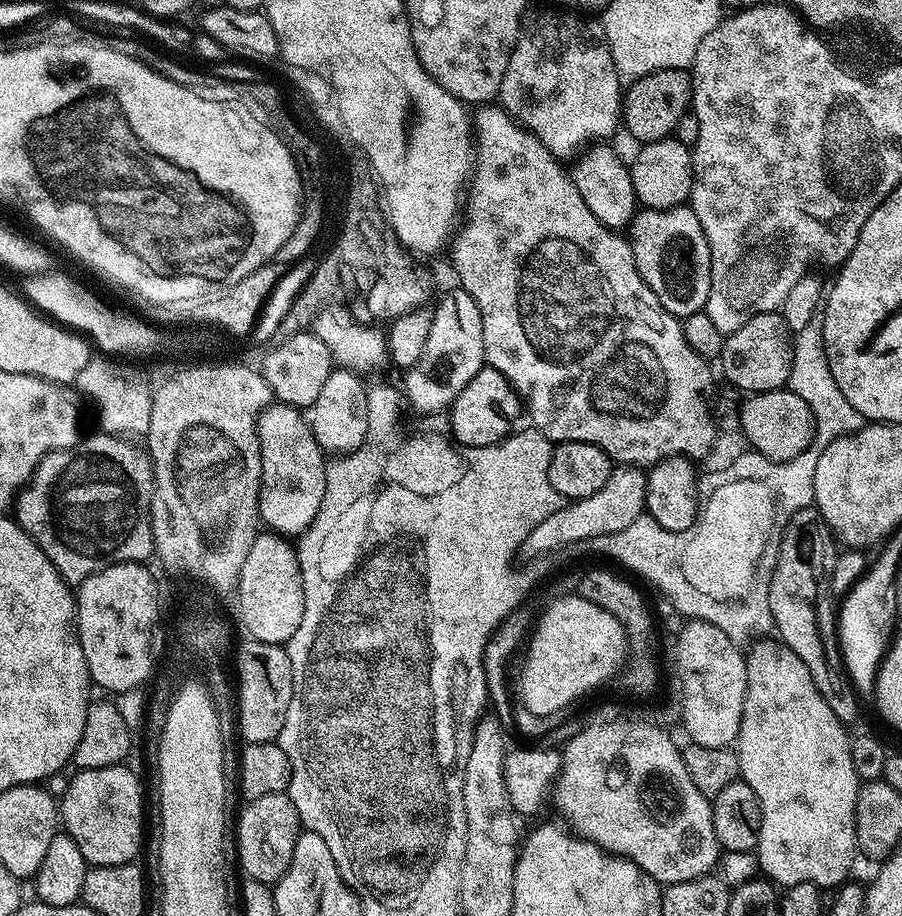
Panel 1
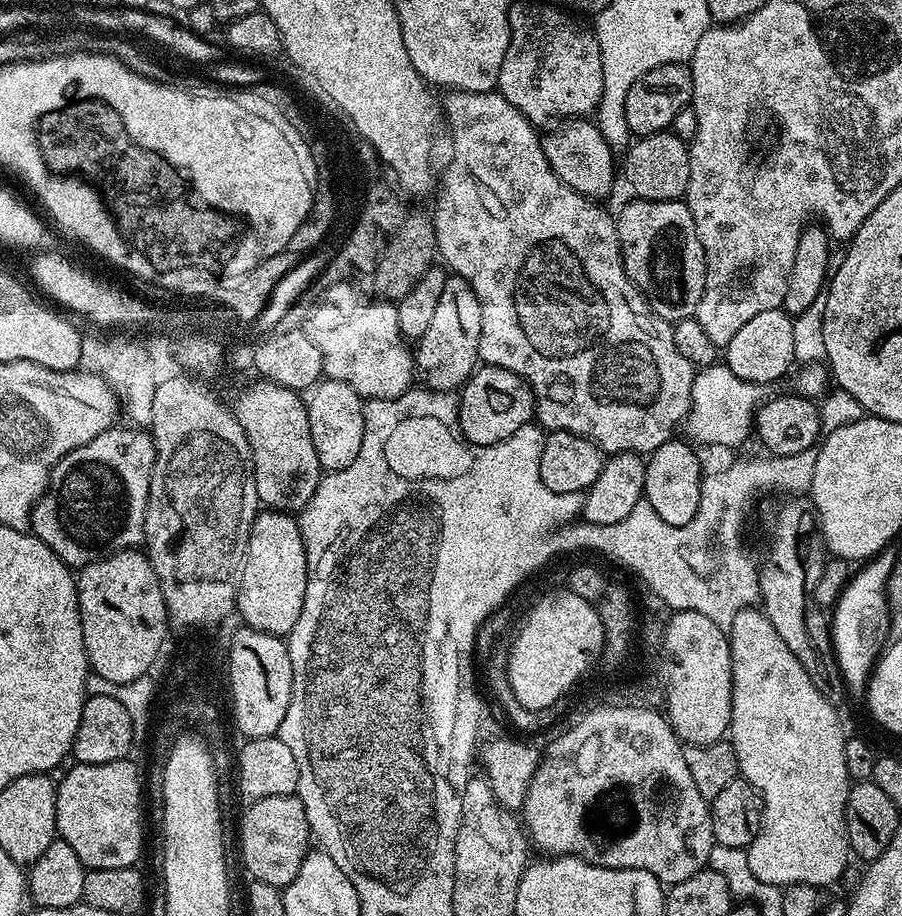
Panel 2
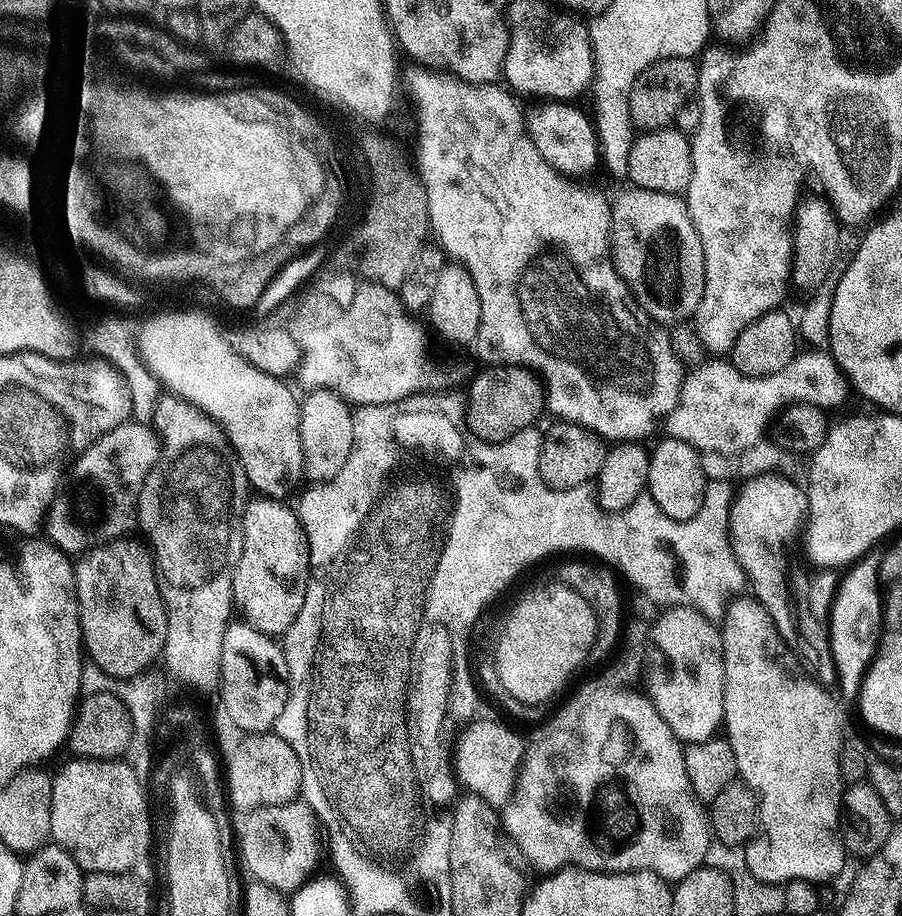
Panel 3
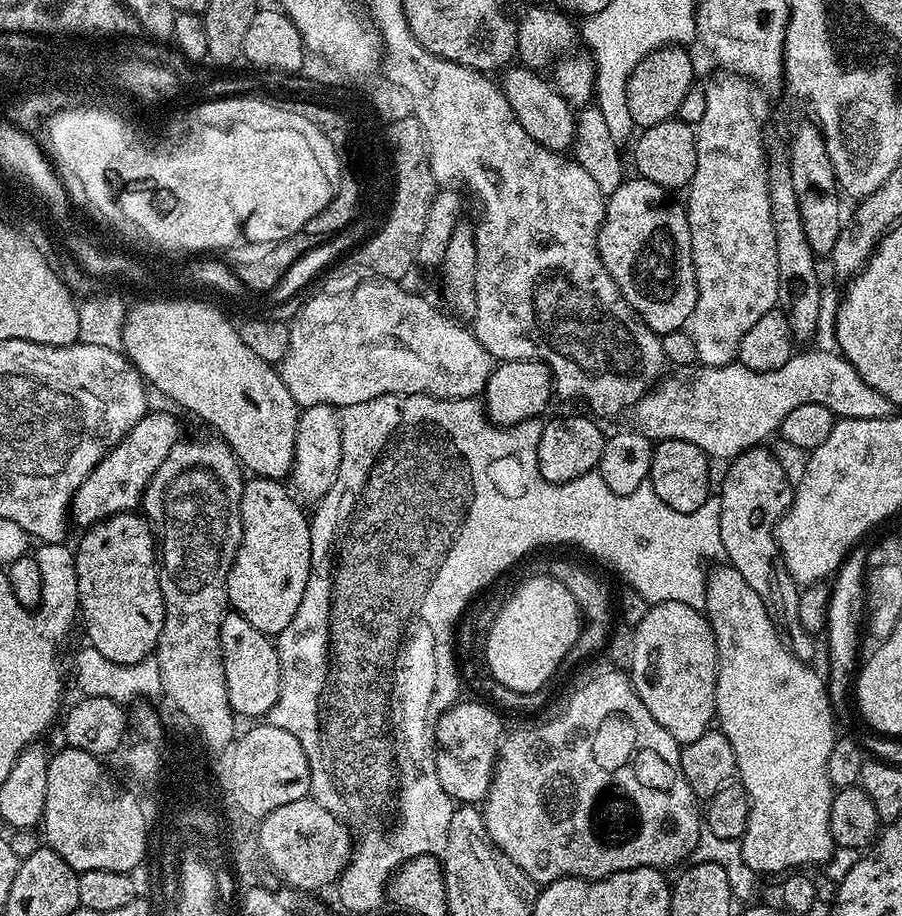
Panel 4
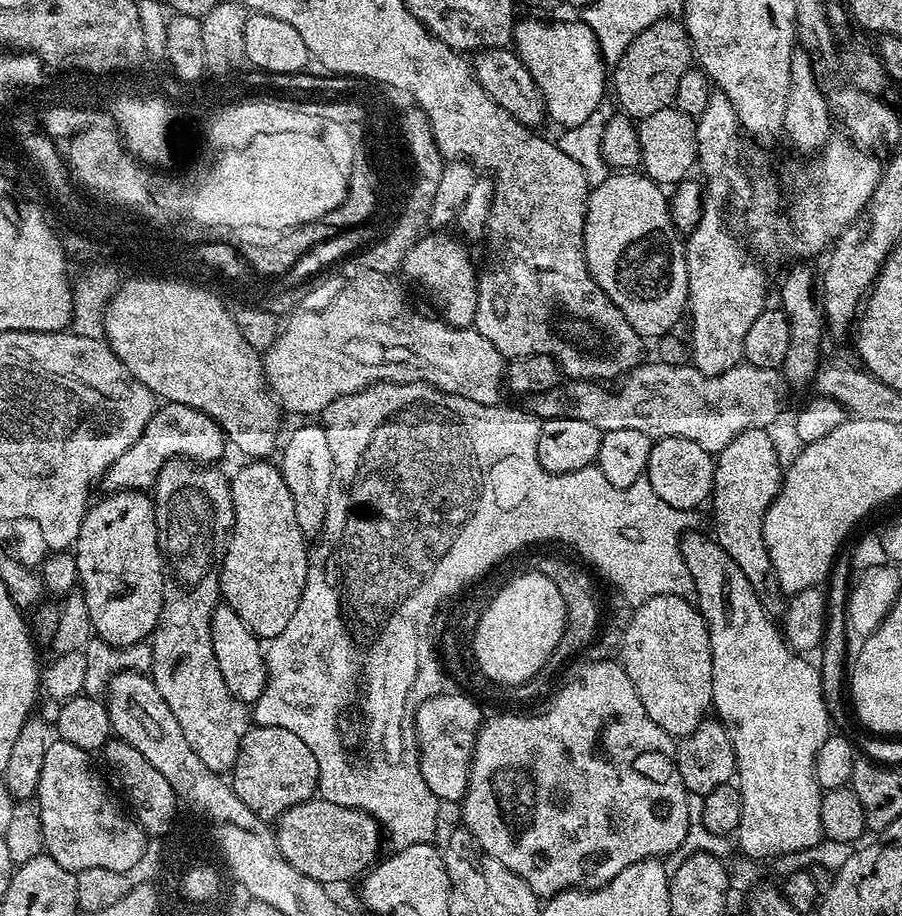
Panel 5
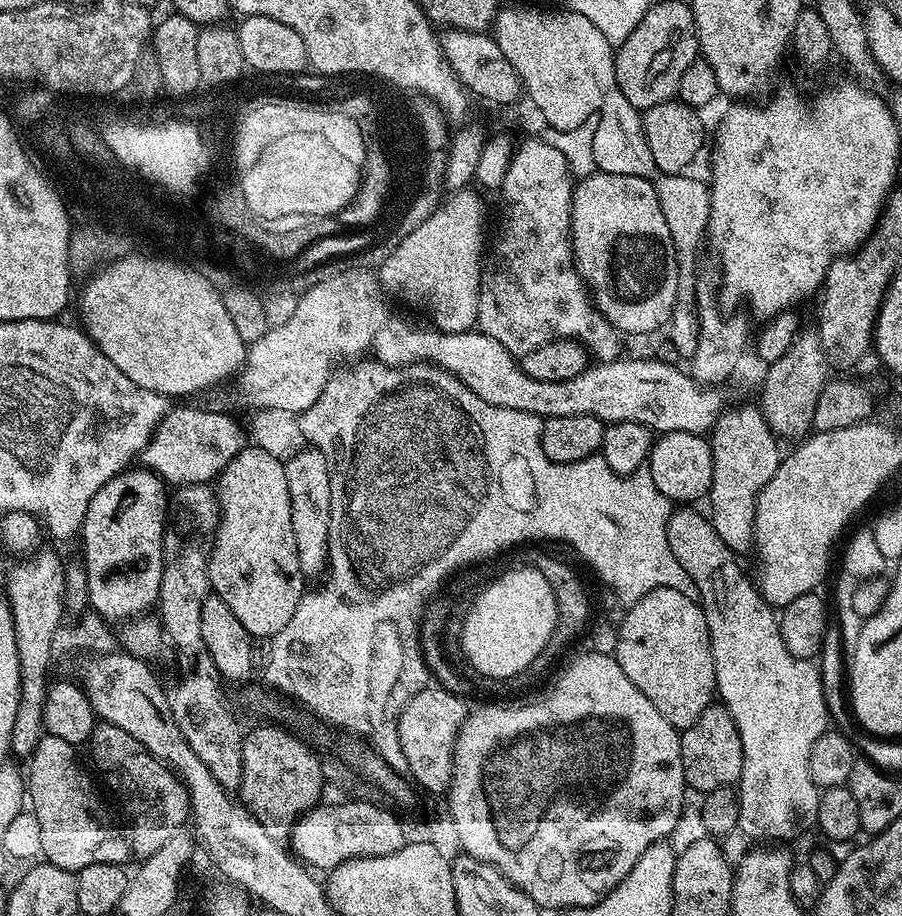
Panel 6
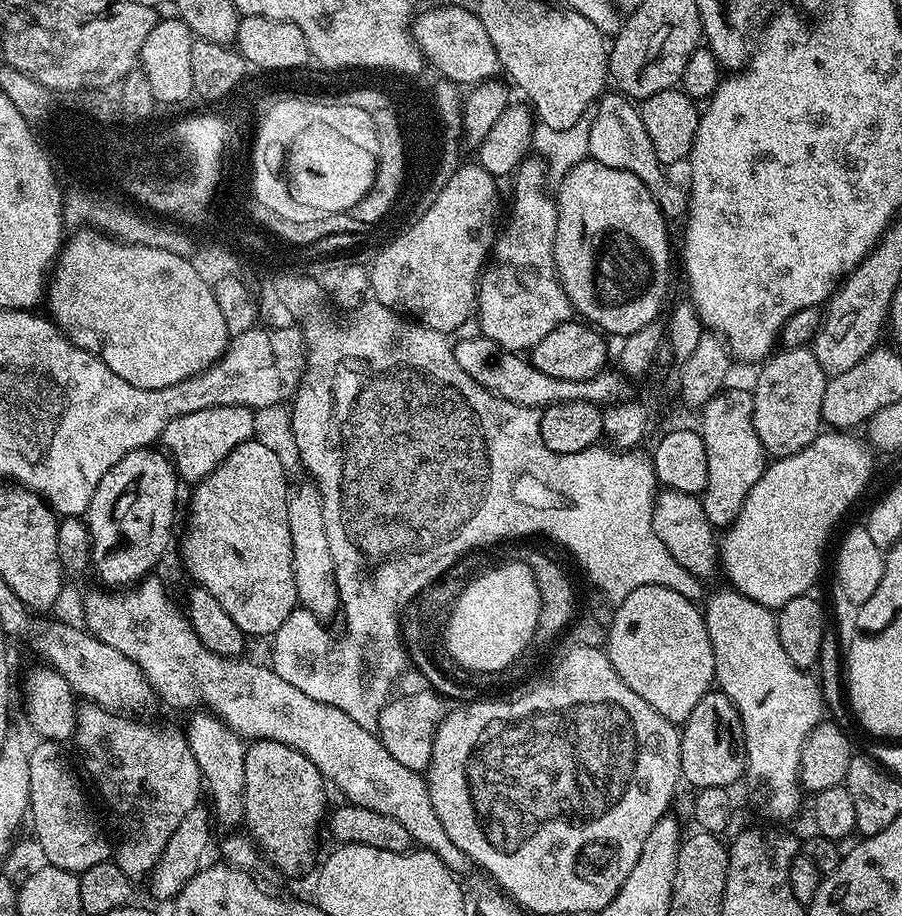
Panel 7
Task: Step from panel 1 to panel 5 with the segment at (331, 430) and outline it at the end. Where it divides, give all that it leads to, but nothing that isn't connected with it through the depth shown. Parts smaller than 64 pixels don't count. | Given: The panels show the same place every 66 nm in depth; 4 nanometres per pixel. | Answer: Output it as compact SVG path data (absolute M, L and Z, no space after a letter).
M304 422L301 428L292 432L288 441L283 441L279 453L278 467L286 486L290 490L290 498L294 498L294 515L298 518L298 526L305 537L319 537L324 529L326 506L330 502L332 475L334 474L334 454L330 454L330 438L326 438L326 430L319 423Z

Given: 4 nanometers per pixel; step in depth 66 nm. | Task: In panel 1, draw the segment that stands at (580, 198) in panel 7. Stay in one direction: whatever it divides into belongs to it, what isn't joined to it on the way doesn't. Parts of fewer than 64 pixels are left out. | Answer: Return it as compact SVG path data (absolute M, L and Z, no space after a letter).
M691 206L637 211L627 225L626 239L642 282L670 315L683 318L703 309L710 294L710 246Z

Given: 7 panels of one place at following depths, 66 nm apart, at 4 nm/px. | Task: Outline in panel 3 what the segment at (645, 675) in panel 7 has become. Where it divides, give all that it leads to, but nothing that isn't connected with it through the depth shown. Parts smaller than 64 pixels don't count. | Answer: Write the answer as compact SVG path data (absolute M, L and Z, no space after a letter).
M665 607L661 612L664 613L660 617L657 615L651 623L650 640L656 643L657 650L668 659L664 664L668 673L650 685L646 695L652 701L654 710L662 714L662 722L670 726L670 730L681 742L685 745L706 742L721 731L724 722L724 651L720 629L693 608Z

